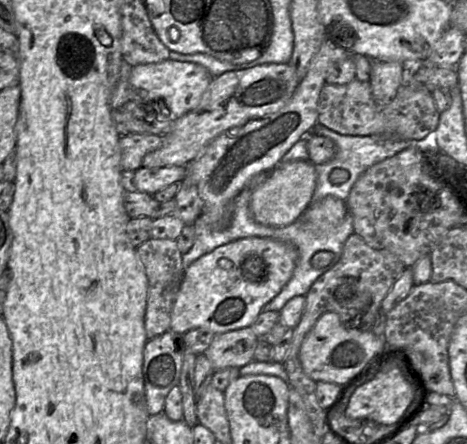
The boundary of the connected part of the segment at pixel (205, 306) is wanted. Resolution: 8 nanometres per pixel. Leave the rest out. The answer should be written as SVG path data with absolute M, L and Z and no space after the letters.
M260 237L235 240L201 256L184 271L172 307L169 331L184 335L192 329L204 328L214 335L219 335L251 327L264 305L278 295L288 283L295 269L297 258L297 249L291 244Z

